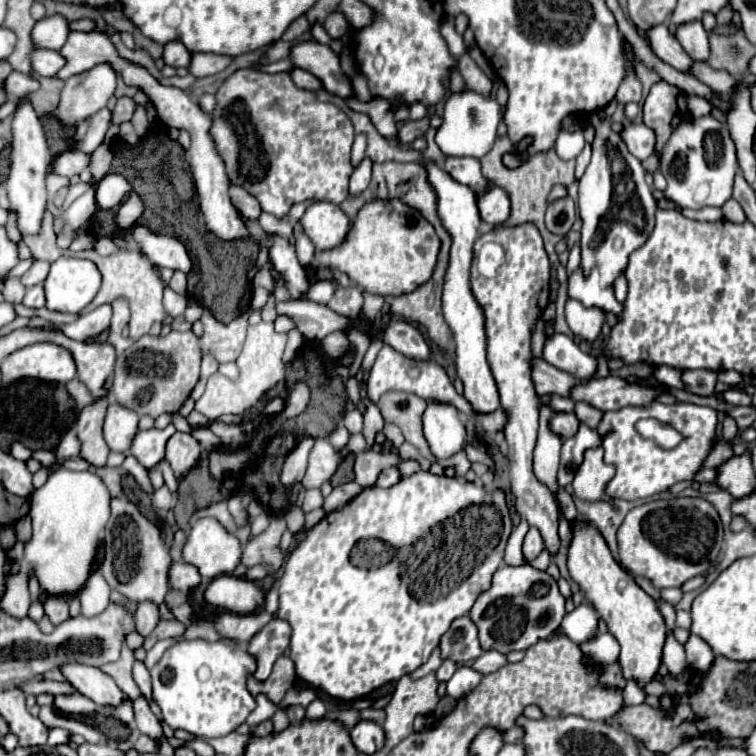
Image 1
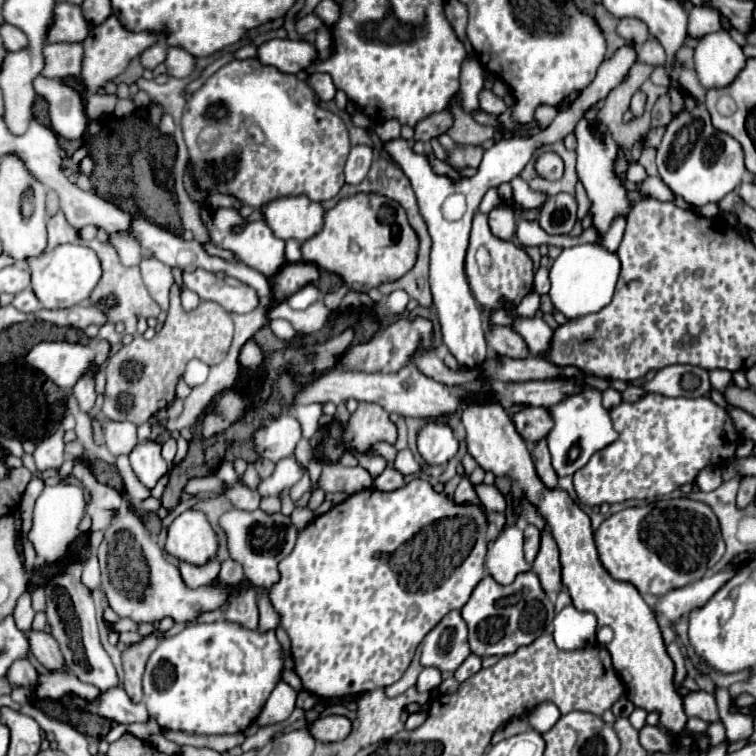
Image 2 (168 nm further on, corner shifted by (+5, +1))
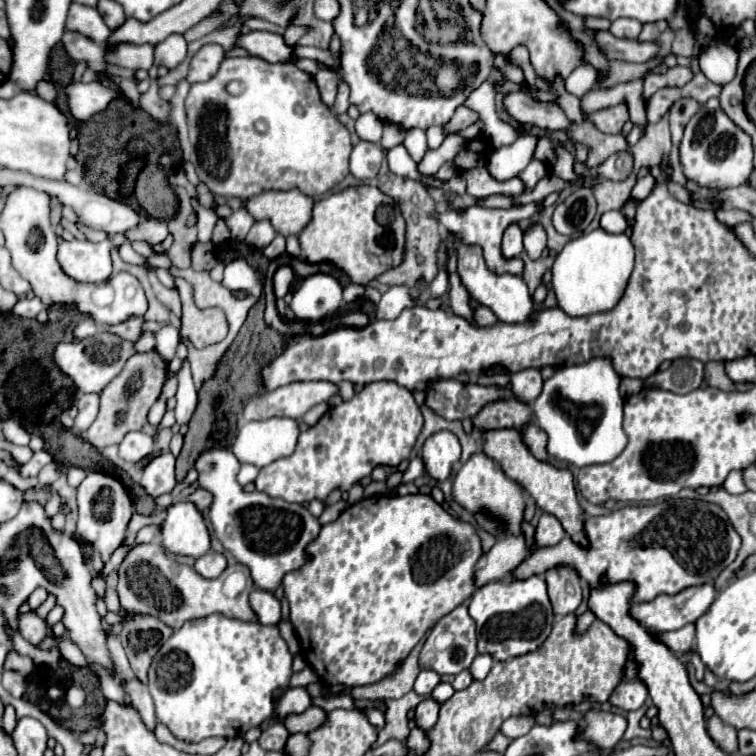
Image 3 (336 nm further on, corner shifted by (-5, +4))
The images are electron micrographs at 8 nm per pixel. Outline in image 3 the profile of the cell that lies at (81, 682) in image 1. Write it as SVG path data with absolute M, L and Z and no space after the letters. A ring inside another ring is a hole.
M36 613L20 615L18 623L20 623L22 637L26 641L30 641L32 645L40 645L48 637L48 623L44 619L40 619Z

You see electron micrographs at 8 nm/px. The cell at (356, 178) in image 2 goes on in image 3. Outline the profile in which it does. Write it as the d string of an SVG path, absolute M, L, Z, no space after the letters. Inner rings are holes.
M360 141L350 157L350 173L356 179L372 179L378 175L384 159L384 149L378 143Z

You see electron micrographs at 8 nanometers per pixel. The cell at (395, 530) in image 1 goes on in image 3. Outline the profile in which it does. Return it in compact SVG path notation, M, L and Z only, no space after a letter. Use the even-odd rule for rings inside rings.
M414 493L414 495L376 495L366 497L350 507L346 507L340 517L332 523L326 523L320 531L320 535L306 547L306 555L310 557L300 569L288 573L282 581L286 601L290 605L290 621L294 629L298 629L298 641L300 641L300 653L306 659L306 663L312 667L314 673L324 685L344 685L344 687L358 687L358 685L374 685L380 679L392 675L398 671L398 667L406 661L410 651L418 645L418 641L426 635L428 629L432 629L444 615L448 615L454 607L462 605L466 599L470 599L476 591L474 583L474 567L482 557L482 543L476 533L476 527L470 523L464 523L460 519L454 519L440 503L432 499L432 495Z

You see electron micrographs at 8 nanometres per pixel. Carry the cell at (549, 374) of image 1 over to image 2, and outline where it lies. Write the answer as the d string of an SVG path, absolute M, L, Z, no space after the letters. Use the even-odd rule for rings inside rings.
M496 324L486 326L486 342L490 350L502 356L510 356L510 358L530 356L526 342L510 326L496 326Z

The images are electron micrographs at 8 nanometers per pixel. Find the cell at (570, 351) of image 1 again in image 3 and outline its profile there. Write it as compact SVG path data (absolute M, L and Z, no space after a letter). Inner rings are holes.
M460 245L460 249L458 249L458 273L460 273L464 287L470 291L472 299L490 307L502 323L532 321L534 303L532 303L532 297L528 293L528 287L524 285L524 279L516 277L516 275L508 275L508 273L506 275L494 275L492 271L488 271L480 249L476 249L472 245Z

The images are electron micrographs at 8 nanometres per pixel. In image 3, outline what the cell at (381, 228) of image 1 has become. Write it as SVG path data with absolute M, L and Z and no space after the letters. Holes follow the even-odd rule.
M360 185L316 201L312 221L298 239L306 261L330 261L338 265L352 283L368 285L386 269L402 263L406 253L406 221L392 197L384 195L378 187Z

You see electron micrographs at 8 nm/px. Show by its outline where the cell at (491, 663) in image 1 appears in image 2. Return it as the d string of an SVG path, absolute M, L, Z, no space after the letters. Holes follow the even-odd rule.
M470 654L462 664L460 664L460 668L454 672L454 678L458 680L458 682L464 682L466 678L470 678L472 674L476 674L480 668L482 668L482 658L480 656L474 656L474 654Z

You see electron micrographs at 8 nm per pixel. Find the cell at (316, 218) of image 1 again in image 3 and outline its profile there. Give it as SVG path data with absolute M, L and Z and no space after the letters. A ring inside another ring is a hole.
M298 189L264 191L248 199L246 209L256 221L268 219L278 233L288 237L302 233L302 229L312 221L314 199Z

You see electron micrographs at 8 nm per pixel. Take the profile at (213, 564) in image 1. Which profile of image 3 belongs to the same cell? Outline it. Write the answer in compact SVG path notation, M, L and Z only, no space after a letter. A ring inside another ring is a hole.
M180 501L170 505L160 535L162 545L176 555L190 555L198 559L210 551L206 519L194 503Z

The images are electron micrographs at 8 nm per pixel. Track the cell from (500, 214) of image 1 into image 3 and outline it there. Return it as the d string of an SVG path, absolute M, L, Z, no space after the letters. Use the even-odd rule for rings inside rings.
M518 223L508 225L508 229L504 231L504 241L502 241L502 253L504 257L518 257L522 253L522 229L518 227Z

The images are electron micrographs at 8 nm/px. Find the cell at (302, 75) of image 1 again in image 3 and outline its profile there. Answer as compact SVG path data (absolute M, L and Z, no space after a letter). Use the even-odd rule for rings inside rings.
M342 81L338 85L338 95L336 95L336 101L334 101L334 109L336 113L346 113L350 101L348 101L348 85Z

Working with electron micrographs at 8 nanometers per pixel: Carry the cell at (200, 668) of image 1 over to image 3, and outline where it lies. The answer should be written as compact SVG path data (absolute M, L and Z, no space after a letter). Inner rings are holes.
M210 615L184 623L158 649L148 689L156 705L156 719L178 739L242 737L274 711L274 691L286 689L292 677L292 653L276 625L236 621Z

